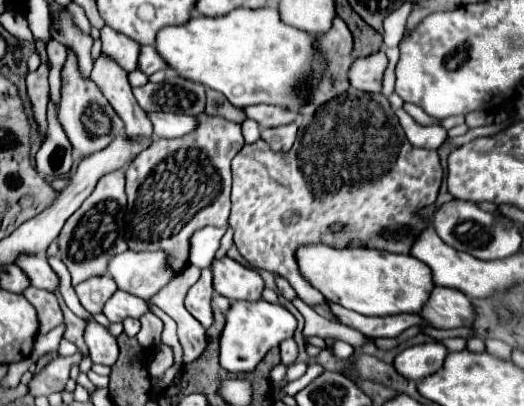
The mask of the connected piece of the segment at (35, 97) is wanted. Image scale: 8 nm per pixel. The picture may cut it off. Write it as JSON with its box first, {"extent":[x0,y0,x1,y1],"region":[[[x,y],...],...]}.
{"extent":[26,40,48,132],"region":[[[36,40],[36,50],[40,54],[40,66],[36,72],[30,72],[26,78],[28,84],[28,98],[32,102],[34,118],[42,132],[46,132],[46,104],[48,104],[48,54],[46,42]]]}

